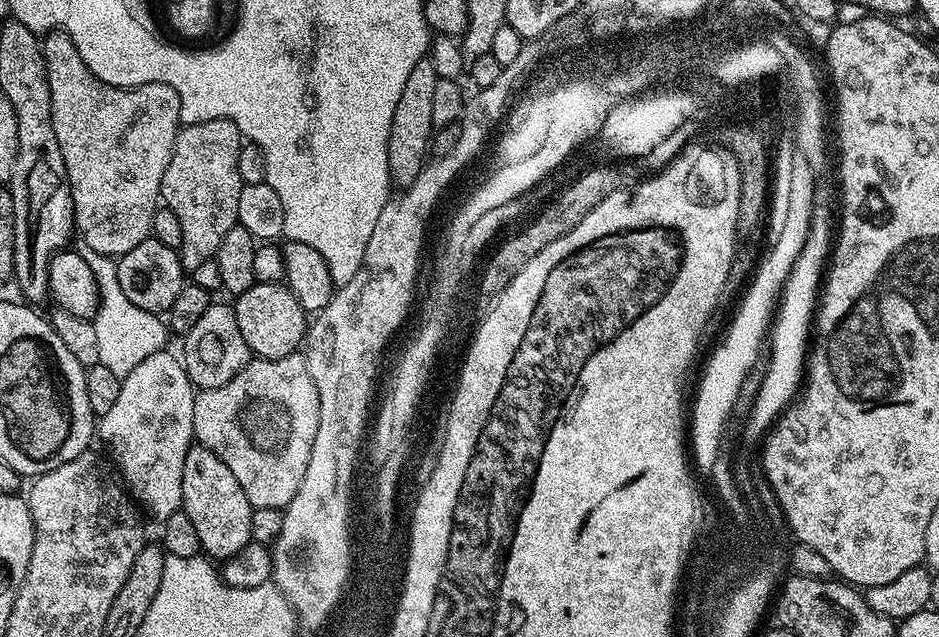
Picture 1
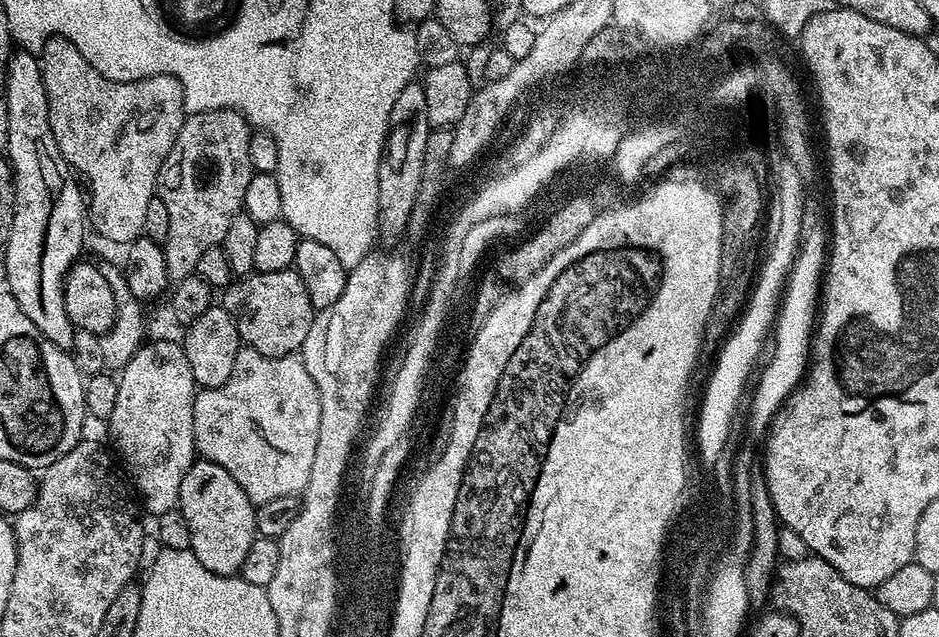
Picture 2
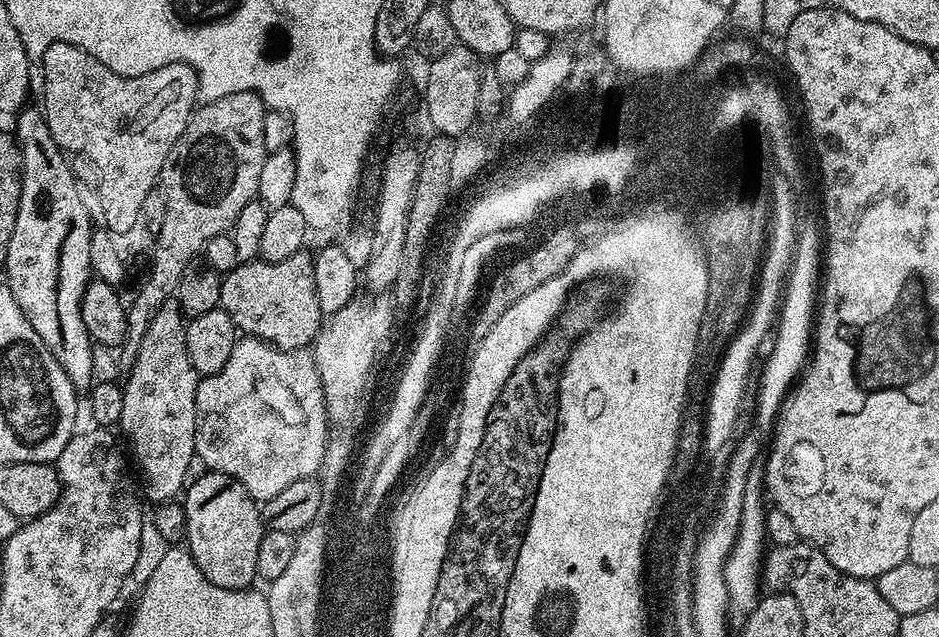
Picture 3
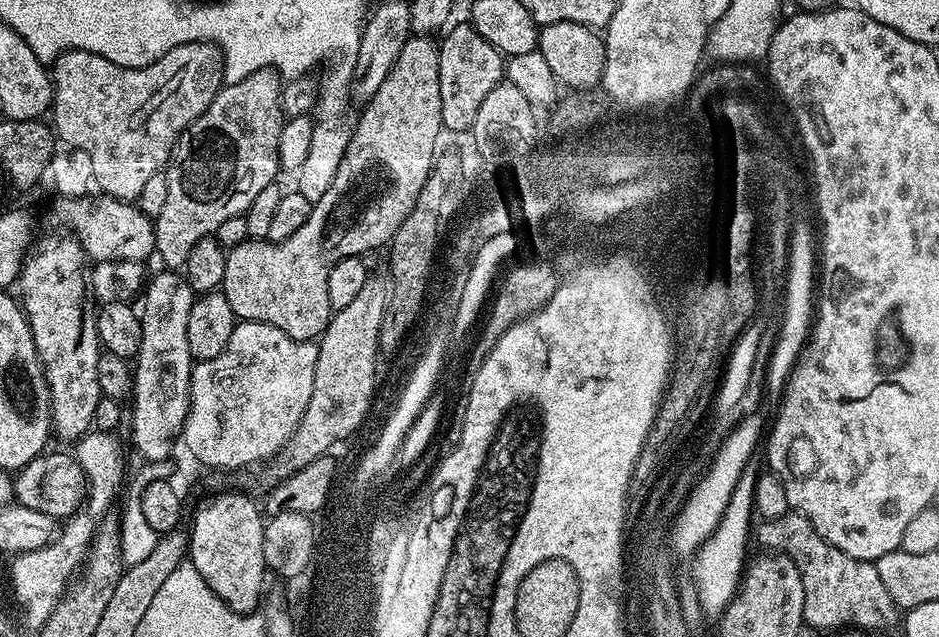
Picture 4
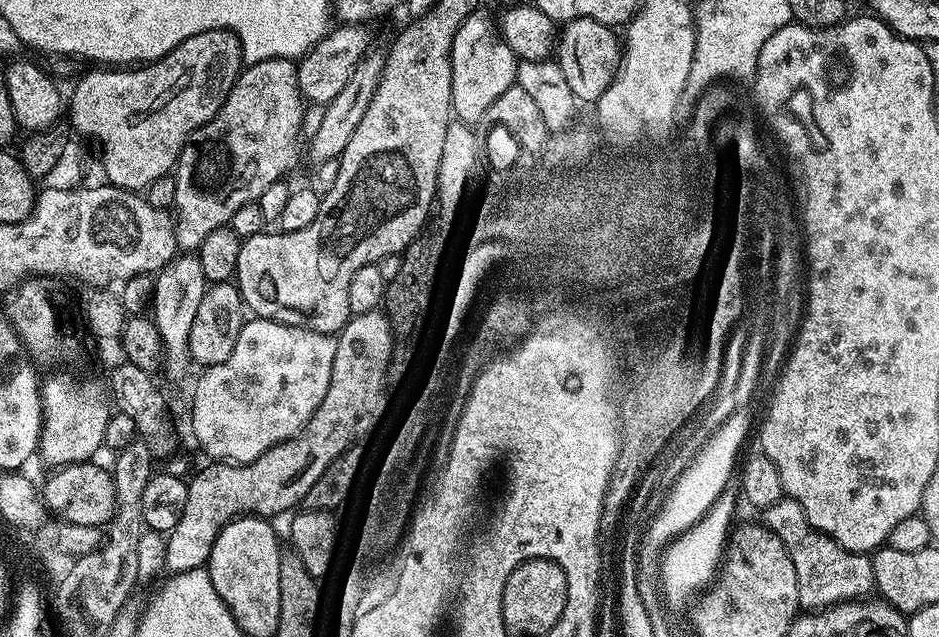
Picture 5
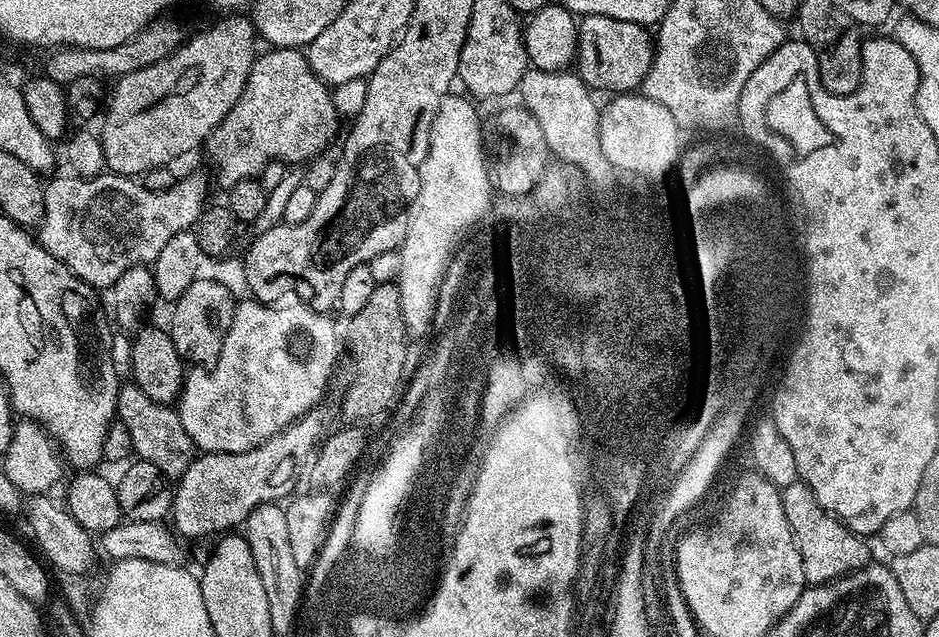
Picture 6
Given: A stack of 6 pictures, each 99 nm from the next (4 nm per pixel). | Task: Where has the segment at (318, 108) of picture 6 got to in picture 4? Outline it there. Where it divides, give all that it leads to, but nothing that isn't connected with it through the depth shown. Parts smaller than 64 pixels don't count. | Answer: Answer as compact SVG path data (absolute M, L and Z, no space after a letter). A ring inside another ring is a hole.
M274 68L258 70L254 74L242 78L242 82L224 84L220 92L214 98L214 102L210 102L210 106L206 106L206 110L201 116L177 138L176 145L172 148L172 156L168 159L166 171L164 172L164 177L168 183L166 207L162 209L162 214L155 217L154 220L154 227L156 229L156 247L154 252L157 257L160 255L160 260L164 263L161 265L163 265L165 269L183 269L190 250L199 240L216 233L218 226L222 226L222 222L226 222L226 218L245 215L250 206L250 202L254 202L254 197L256 197L260 191L266 190L266 186L270 186L275 181L276 171L279 170L279 134L282 125L281 91L282 77Z

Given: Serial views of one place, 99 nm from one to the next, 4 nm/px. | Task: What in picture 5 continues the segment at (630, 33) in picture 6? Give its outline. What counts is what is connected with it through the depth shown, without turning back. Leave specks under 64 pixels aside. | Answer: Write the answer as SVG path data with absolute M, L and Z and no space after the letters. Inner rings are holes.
M590 17L569 20L563 25L558 36L558 63L577 101L597 101L620 71L622 44L619 39L616 41L615 34L611 27Z

